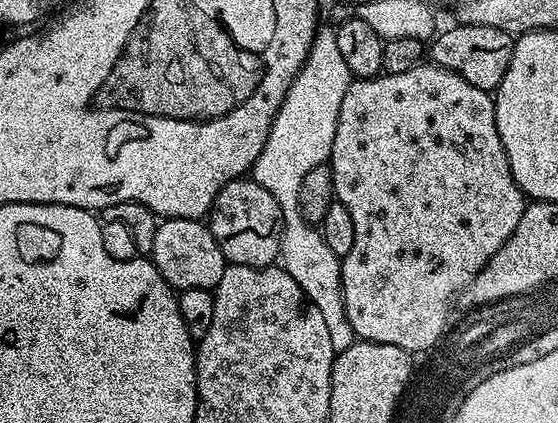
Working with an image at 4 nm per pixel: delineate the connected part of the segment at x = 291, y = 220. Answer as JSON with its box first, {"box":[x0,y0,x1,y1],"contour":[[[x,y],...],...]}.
{"box":[252,33,355,352],"contour":[[[319,33],[314,39],[314,45],[310,55],[306,57],[306,64],[301,72],[292,80],[288,88],[286,98],[282,101],[281,108],[276,112],[276,116],[270,121],[270,131],[268,140],[260,152],[260,156],[254,162],[252,177],[260,184],[260,188],[268,188],[272,196],[276,196],[276,204],[280,204],[282,213],[282,239],[280,240],[280,265],[282,269],[300,284],[300,288],[306,293],[306,298],[324,315],[324,324],[328,328],[328,336],[332,340],[332,348],[337,352],[348,348],[355,342],[352,332],[352,324],[348,324],[348,316],[344,312],[344,279],[342,277],[342,263],[328,248],[328,243],[324,241],[321,229],[315,228],[311,223],[304,220],[300,212],[298,197],[300,196],[300,184],[304,184],[304,176],[312,172],[312,168],[323,165],[329,159],[332,152],[332,140],[336,140],[336,124],[340,116],[340,100],[344,100],[346,86],[342,82],[344,67],[340,60],[340,48],[336,48],[336,40],[333,33]]]}

